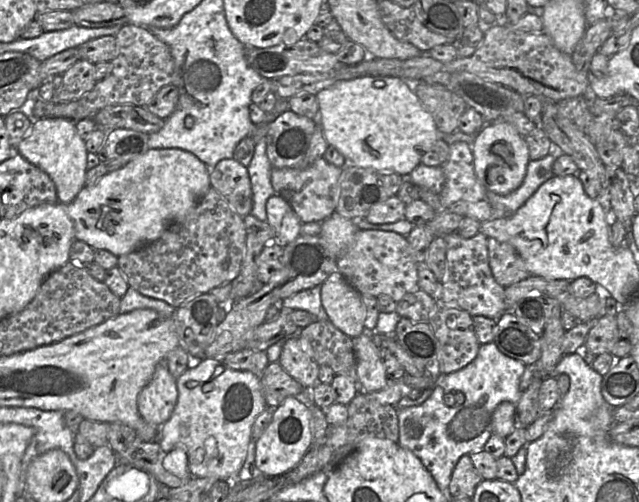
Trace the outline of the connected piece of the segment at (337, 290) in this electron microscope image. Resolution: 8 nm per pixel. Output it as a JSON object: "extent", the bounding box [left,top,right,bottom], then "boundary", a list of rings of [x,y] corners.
{"extent":[321,271,366,339],"boundary":[[[337,271],[321,285],[321,301],[329,321],[352,339],[366,330],[365,305],[361,295]]]}

